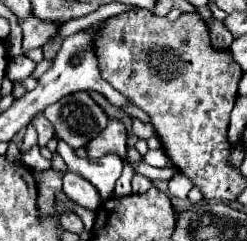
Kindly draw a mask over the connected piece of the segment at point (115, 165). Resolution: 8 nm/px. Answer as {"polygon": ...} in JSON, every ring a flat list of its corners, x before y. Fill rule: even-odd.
{"polygon":[[58,139,56,151,66,161,68,171,82,175,100,191,102,201,112,197,114,185,116,185,118,177,122,175,122,167,124,167,122,159,116,159,116,155,104,155,100,159,88,159,88,157,80,159,80,157,76,157,74,149,68,143,64,143,62,139]]}

